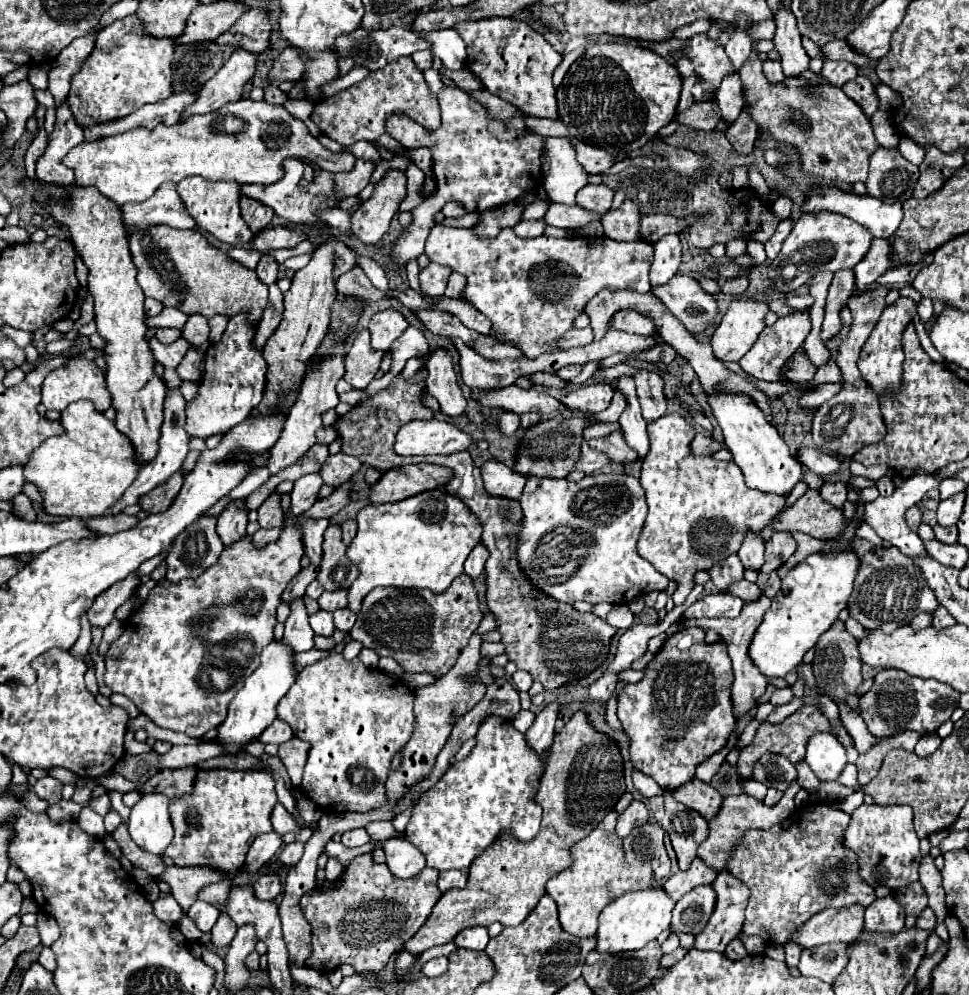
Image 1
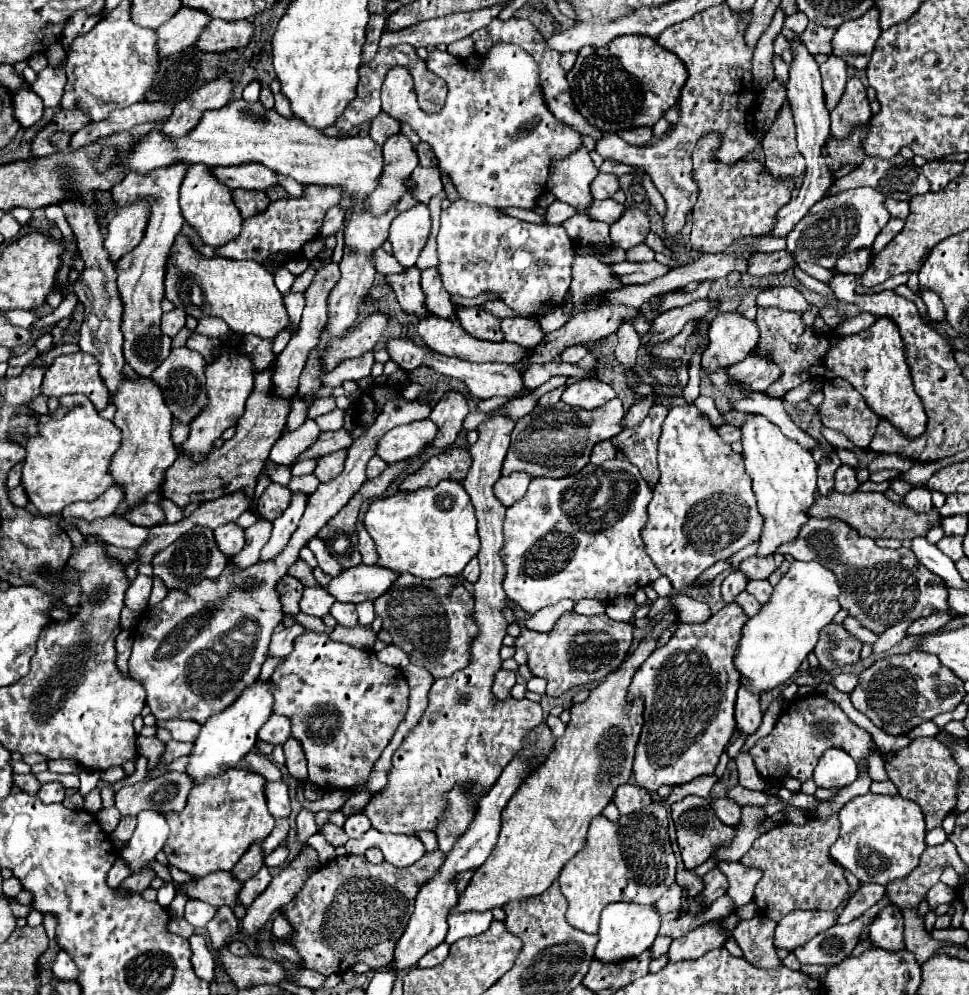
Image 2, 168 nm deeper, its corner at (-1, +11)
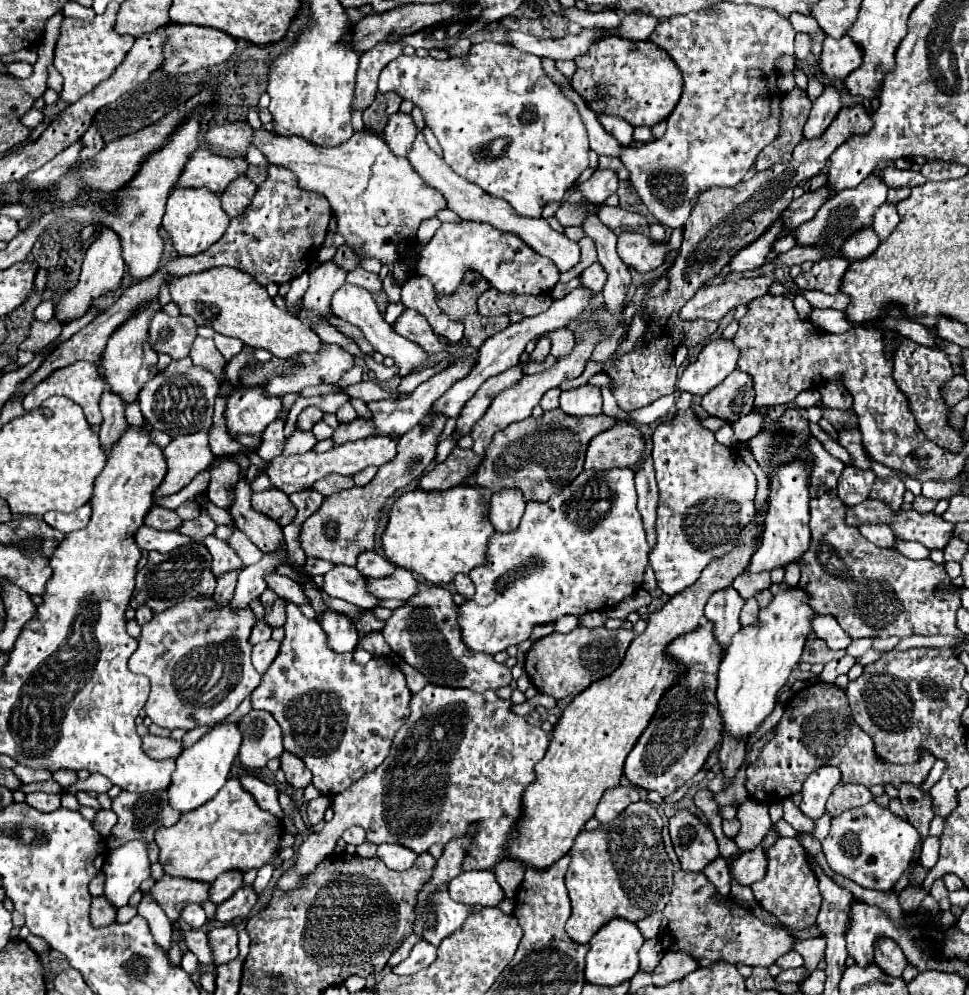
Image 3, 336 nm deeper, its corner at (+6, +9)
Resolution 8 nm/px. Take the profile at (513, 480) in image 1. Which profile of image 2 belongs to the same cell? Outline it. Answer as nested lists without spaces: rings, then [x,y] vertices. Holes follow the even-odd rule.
[[[513,472],[509,476],[501,476],[495,482],[493,492],[499,498],[499,502],[503,502],[503,506],[511,506],[515,500],[523,498],[523,494],[527,492],[529,480],[531,478],[525,472]]]

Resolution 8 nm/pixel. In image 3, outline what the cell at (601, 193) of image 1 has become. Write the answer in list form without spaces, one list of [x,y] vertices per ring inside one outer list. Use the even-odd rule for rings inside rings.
[[[596,170],[586,182],[578,184],[576,190],[580,190],[584,194],[584,198],[588,198],[590,202],[596,204],[604,204],[604,200],[612,194],[616,194],[618,190],[618,176],[614,170]]]

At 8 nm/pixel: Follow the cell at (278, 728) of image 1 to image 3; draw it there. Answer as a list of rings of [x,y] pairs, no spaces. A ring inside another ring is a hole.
[[[250,710],[240,718],[240,732],[244,734],[238,758],[244,768],[264,768],[268,760],[284,752],[282,730],[266,710]]]

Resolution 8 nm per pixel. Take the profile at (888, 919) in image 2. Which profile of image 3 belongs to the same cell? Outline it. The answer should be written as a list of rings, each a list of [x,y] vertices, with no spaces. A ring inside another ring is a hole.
[[[884,938],[884,942],[880,942],[880,946],[876,946],[876,966],[880,966],[880,970],[886,972],[888,976],[898,978],[898,976],[902,976],[908,962],[906,962],[900,946],[896,946],[894,942],[888,942]]]

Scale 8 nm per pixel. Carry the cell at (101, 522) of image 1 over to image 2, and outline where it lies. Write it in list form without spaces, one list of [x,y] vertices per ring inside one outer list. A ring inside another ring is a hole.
[[[141,502],[141,504],[135,504],[133,508],[129,508],[123,514],[123,518],[135,526],[147,526],[147,528],[165,522],[165,514],[159,508],[159,504],[147,504],[147,502]]]

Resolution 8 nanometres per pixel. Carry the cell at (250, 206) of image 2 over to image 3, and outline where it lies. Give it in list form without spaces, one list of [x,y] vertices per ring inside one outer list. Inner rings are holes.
[[[246,176],[236,178],[234,182],[228,184],[228,188],[222,192],[222,210],[234,218],[244,212],[244,208],[250,204],[252,196],[256,194],[256,184],[252,184]]]

